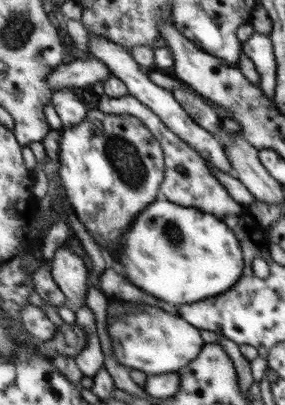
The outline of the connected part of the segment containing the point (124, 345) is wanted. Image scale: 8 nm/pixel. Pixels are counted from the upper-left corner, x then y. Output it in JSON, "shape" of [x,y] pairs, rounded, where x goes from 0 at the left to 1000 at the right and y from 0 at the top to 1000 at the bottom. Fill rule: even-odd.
{"shape":[[[460,746],[477,756],[477,773],[453,773],[435,783],[389,783],[375,778],[379,822],[389,830],[396,872],[404,886],[453,914],[488,911],[519,928],[547,928],[575,921],[625,919],[653,901],[663,901],[712,862],[716,844],[698,822],[698,810],[670,805],[628,778],[614,780],[502,746]]]}

